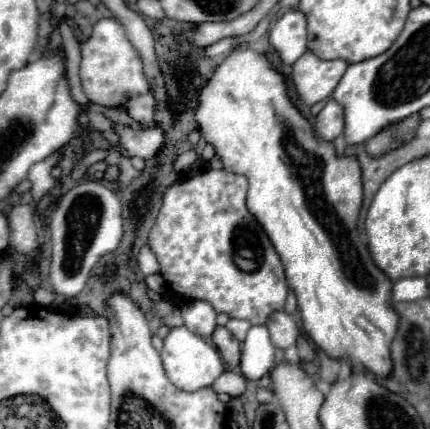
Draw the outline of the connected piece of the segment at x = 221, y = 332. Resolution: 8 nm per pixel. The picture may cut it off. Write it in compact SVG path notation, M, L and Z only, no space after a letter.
M216 327L212 333L212 343L218 347L218 351L222 353L226 365L230 369L236 369L240 365L240 343L234 339L234 335L226 329L226 327Z

